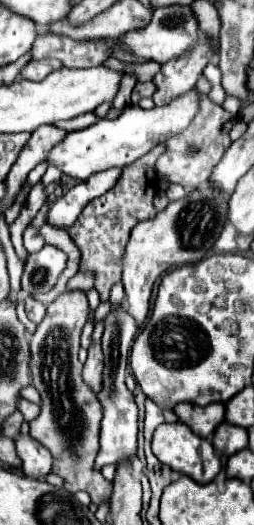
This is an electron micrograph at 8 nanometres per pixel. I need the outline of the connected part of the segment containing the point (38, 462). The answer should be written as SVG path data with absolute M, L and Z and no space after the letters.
M19 435L17 441L17 453L23 461L23 473L29 477L45 477L51 473L53 467L53 455L47 447L33 441L29 435Z

